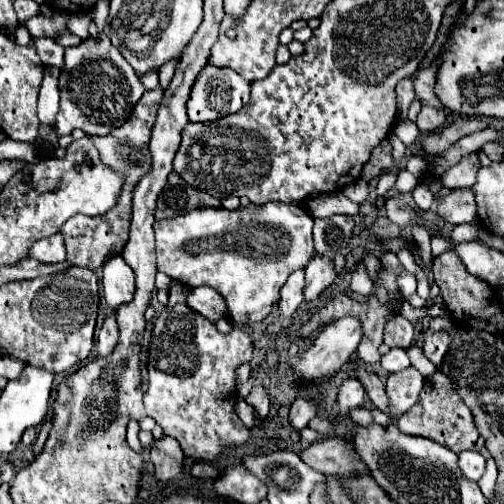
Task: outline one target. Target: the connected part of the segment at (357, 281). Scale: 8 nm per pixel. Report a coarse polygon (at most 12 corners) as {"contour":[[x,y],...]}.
{"contour":[[363,261],[355,263],[351,291],[367,295],[373,289]]}

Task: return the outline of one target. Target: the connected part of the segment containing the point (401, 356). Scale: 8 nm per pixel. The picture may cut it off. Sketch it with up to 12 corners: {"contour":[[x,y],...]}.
{"contour":[[391,349],[381,357],[387,373],[407,369],[405,349]]}

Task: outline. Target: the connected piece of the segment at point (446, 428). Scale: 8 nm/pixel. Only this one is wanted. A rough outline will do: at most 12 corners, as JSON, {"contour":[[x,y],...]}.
{"contour":[[449,377],[425,379],[419,401],[397,419],[407,435],[453,453],[485,439]]}

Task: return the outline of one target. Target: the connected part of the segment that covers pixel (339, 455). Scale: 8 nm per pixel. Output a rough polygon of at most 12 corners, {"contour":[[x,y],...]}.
{"contour":[[323,439],[301,451],[319,473],[367,473],[351,443]]}

